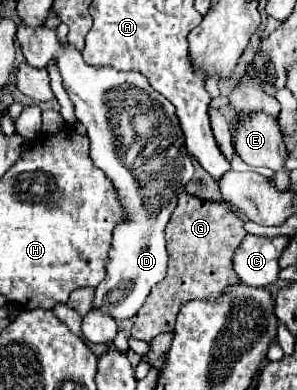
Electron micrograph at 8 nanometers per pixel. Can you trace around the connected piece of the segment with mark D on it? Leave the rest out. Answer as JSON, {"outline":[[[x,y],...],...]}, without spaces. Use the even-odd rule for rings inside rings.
{"outline":[[[21,23],[17,39],[25,61],[31,67],[57,65],[63,77],[63,87],[75,105],[75,115],[79,123],[87,127],[91,159],[117,191],[117,199],[123,207],[123,221],[113,229],[105,267],[107,275],[95,289],[93,309],[107,311],[117,321],[131,319],[147,299],[149,291],[167,273],[165,227],[177,207],[177,195],[193,177],[193,163],[185,151],[185,137],[181,135],[173,105],[157,93],[141,73],[87,65],[73,45],[67,41],[59,43],[57,27],[51,29],[45,27],[45,23],[29,27]],[[127,123],[133,127],[155,127],[155,137],[141,137],[135,133],[137,139],[127,147]]]}

